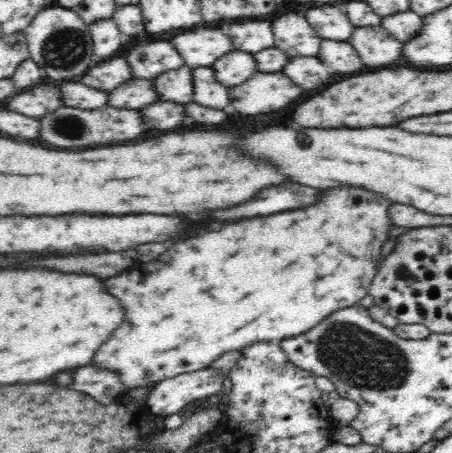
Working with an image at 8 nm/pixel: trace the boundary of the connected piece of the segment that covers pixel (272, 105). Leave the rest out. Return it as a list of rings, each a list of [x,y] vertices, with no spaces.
[[[258,72],[258,76],[250,78],[246,84],[230,90],[230,104],[240,114],[254,116],[254,114],[276,112],[302,96],[304,90],[296,86],[282,72],[278,74]]]

